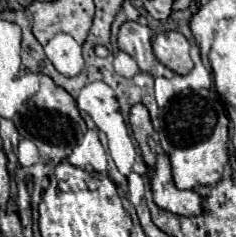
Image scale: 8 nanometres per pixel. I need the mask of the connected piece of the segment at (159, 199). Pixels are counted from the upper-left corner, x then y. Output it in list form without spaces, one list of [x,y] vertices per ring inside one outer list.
[[[165,154],[157,156],[157,168],[151,176],[151,190],[155,204],[167,212],[181,216],[201,216],[205,212],[203,198],[195,190],[179,190],[173,184],[169,158],[165,158]]]

